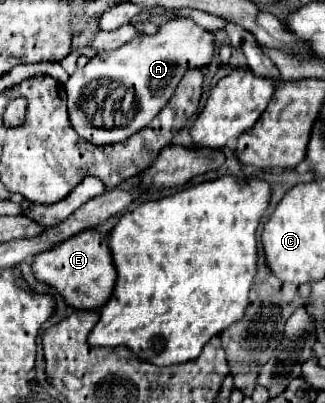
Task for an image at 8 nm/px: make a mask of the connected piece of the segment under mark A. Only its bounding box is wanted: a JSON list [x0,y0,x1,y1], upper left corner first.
[64,19,212,145]

